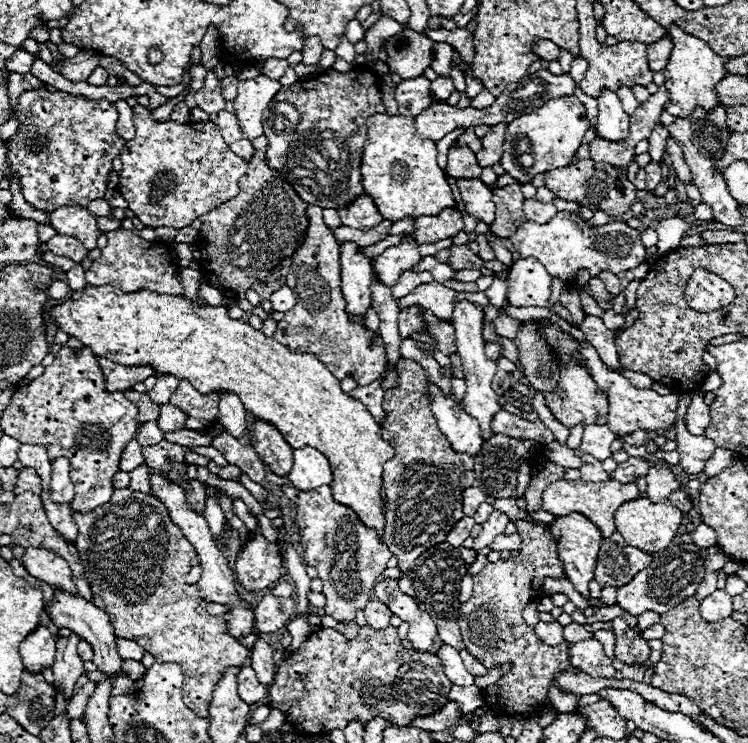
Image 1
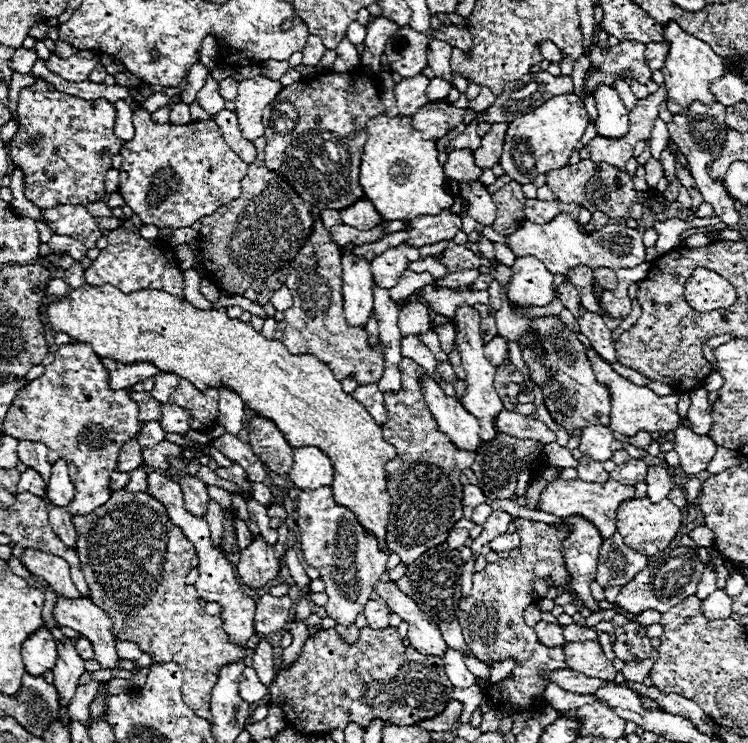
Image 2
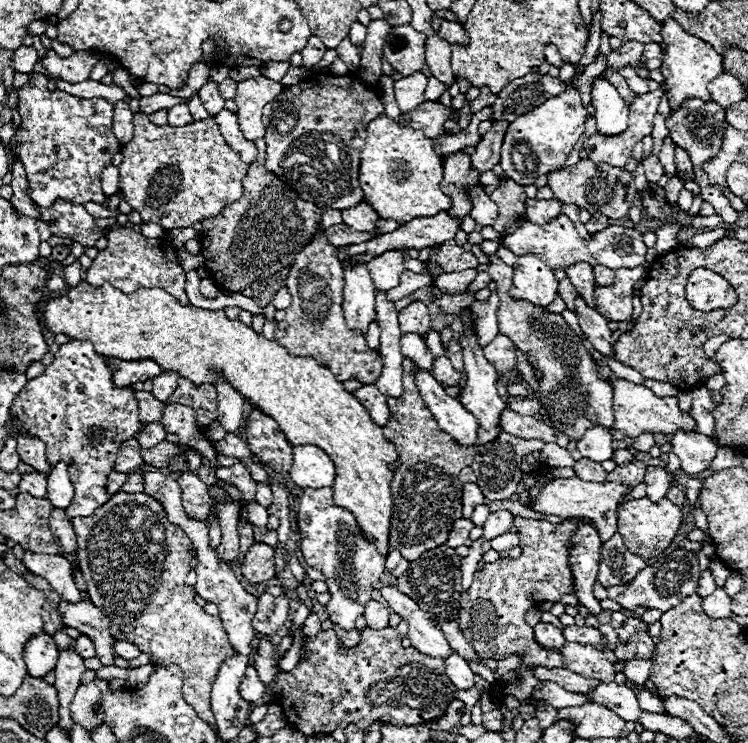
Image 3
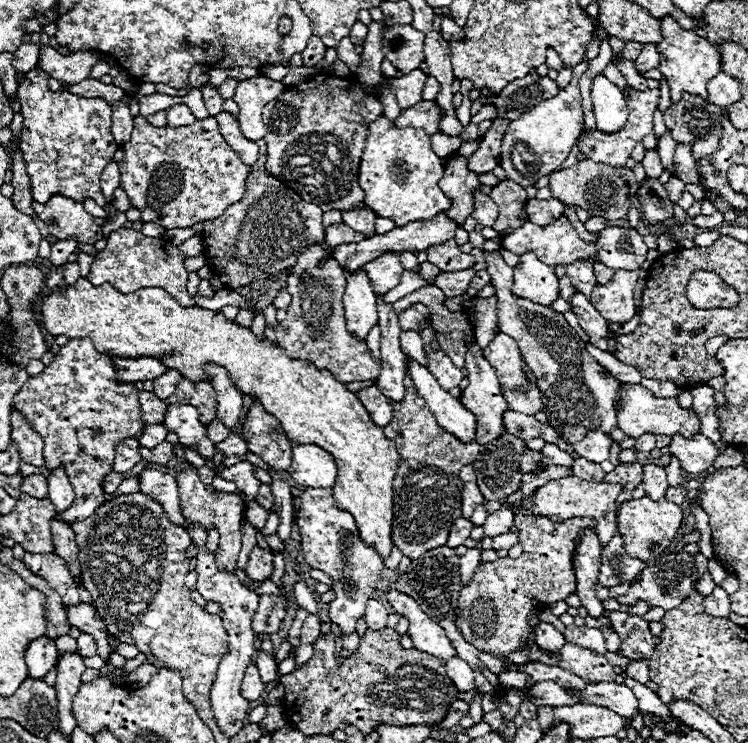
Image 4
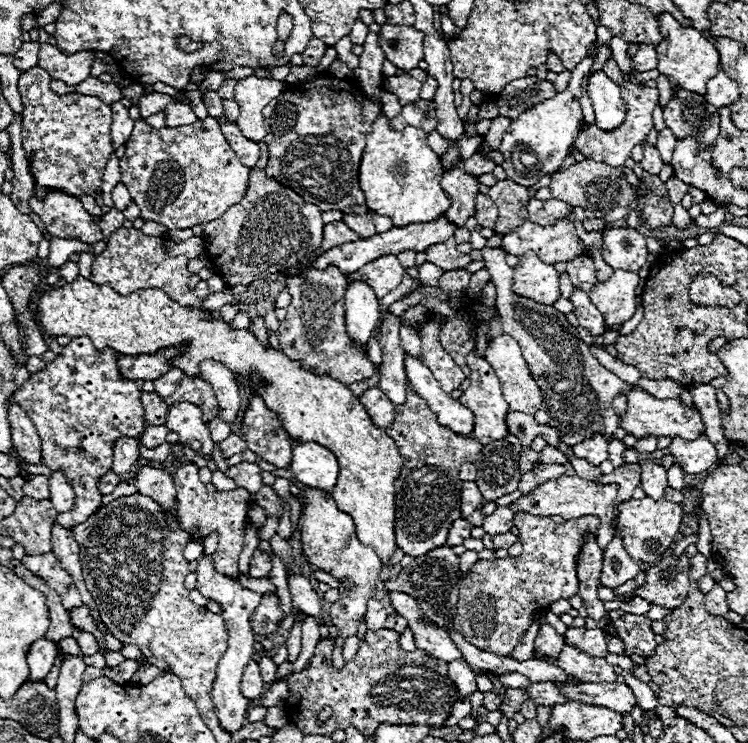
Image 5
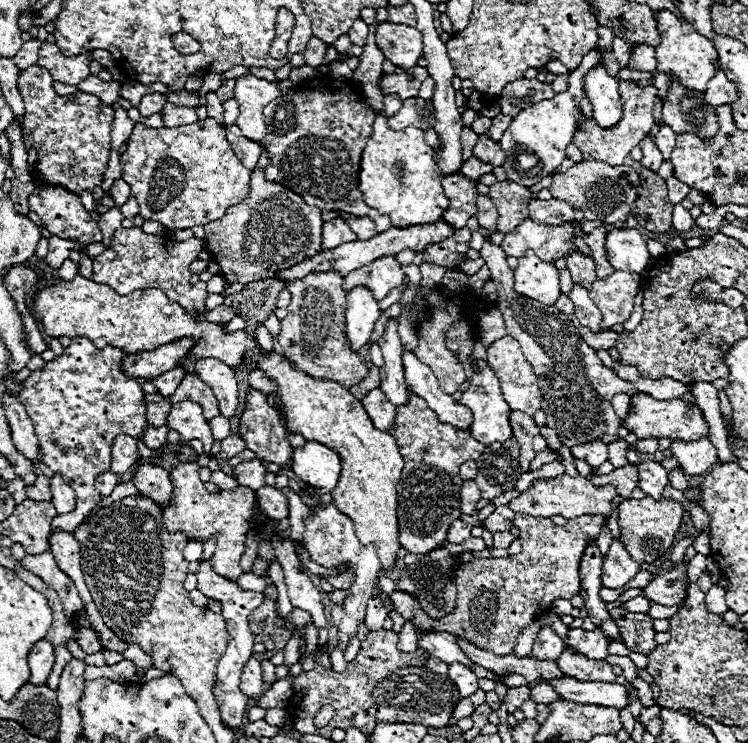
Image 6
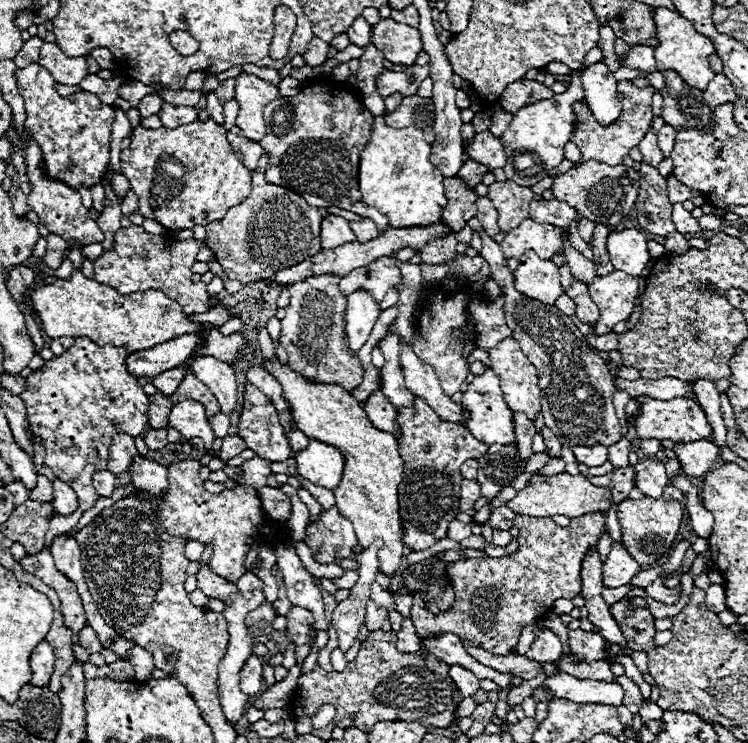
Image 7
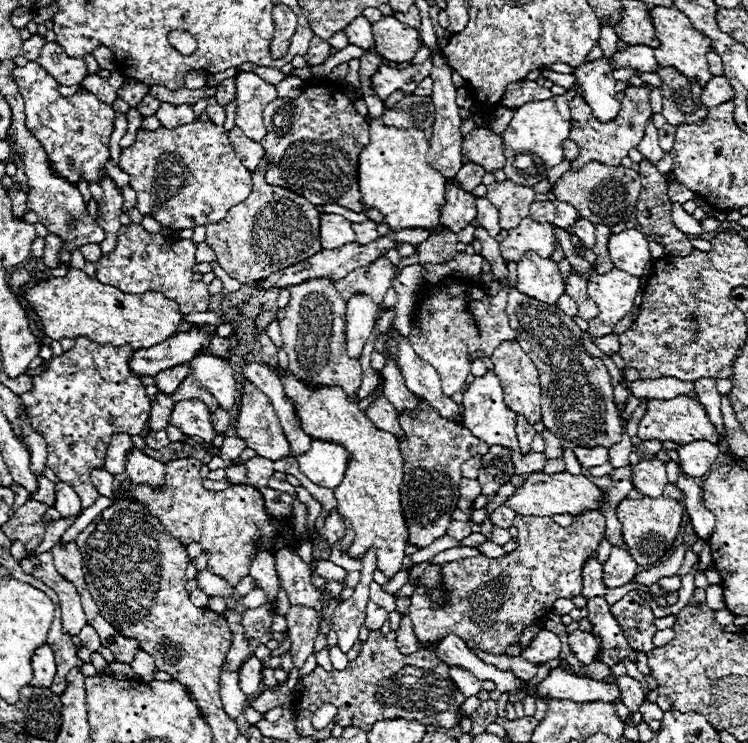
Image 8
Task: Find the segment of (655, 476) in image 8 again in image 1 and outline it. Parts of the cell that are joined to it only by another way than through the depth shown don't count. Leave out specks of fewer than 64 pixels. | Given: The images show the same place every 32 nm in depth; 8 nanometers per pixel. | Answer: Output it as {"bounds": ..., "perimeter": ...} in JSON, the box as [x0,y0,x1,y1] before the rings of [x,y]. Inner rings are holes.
{"bounds":[646,466,680,502],"perimeter":[[[650,466],[648,474],[646,474],[646,482],[648,482],[646,496],[652,502],[658,502],[662,498],[668,498],[668,494],[672,490],[678,490],[680,488],[676,476],[668,468],[664,468],[664,466]]]}

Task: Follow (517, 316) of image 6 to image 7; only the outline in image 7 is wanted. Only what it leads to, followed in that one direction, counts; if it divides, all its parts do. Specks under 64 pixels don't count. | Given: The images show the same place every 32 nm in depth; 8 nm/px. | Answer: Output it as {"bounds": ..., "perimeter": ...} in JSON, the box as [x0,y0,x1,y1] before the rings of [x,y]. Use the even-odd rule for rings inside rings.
{"bounds":[478,230,692,448],"perimeter":[[[478,230],[482,238],[482,250],[480,256],[488,262],[492,280],[502,288],[506,294],[506,318],[508,326],[512,326],[514,338],[528,356],[528,360],[536,366],[538,372],[538,384],[542,388],[542,414],[544,424],[550,428],[562,442],[562,446],[574,448],[574,446],[610,446],[622,438],[620,434],[620,420],[616,416],[616,410],[612,406],[612,394],[616,388],[626,390],[630,396],[648,396],[654,400],[672,400],[676,396],[684,396],[692,390],[692,382],[682,382],[678,378],[638,378],[634,382],[630,380],[614,380],[608,372],[604,360],[600,356],[594,356],[588,346],[584,346],[582,332],[574,326],[572,318],[566,316],[556,306],[548,306],[544,302],[532,300],[518,290],[514,290],[512,272],[506,266],[506,258],[502,256],[500,244],[494,242],[484,230]]]}

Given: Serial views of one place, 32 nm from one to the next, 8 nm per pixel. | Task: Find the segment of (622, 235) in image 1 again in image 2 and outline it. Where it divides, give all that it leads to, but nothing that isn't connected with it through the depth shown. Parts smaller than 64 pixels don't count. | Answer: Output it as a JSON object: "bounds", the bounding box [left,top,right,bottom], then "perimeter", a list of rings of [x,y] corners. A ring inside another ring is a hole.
{"bounds":[506,212,646,274],"perimeter":[[[560,212],[552,222],[548,224],[534,224],[534,222],[524,222],[514,234],[506,238],[506,246],[516,254],[516,256],[536,256],[548,270],[554,274],[568,274],[578,264],[586,264],[592,270],[596,268],[610,268],[610,270],[620,270],[620,268],[634,268],[644,260],[646,256],[646,246],[642,242],[642,232],[634,228],[626,228],[624,224],[608,224],[602,230],[588,232],[586,236],[580,234],[578,224],[566,214]]]}

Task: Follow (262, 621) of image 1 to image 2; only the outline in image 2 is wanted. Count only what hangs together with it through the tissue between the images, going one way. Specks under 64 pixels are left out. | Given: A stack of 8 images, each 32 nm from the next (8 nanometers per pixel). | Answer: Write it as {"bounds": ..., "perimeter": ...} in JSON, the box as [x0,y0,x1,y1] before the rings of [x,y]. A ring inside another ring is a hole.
{"bounds":[254,594,292,634],"perimeter":[[[264,594],[258,598],[256,616],[254,616],[254,630],[258,634],[274,634],[284,628],[288,622],[292,600],[288,596],[274,598],[272,594]]]}

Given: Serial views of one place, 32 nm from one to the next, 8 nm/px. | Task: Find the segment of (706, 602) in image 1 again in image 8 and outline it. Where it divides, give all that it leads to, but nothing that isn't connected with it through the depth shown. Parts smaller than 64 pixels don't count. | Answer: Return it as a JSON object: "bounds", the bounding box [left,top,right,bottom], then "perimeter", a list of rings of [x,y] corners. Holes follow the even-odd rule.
{"bounds":[706,584,724,610],"perimeter":[[[710,584],[706,588],[706,602],[710,610],[722,610],[724,608],[724,590],[720,590],[720,584]]]}

